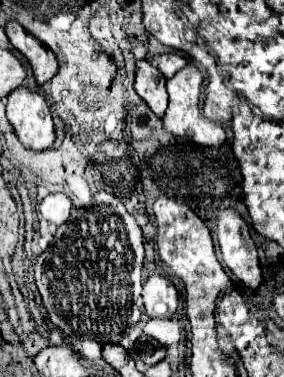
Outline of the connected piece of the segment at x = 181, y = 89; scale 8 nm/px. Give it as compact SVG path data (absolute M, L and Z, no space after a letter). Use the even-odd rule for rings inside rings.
M188 63L184 69L180 69L180 73L176 73L172 79L168 79L166 87L168 87L168 95L170 95L170 105L166 109L166 121L162 117L164 129L178 135L178 137L188 137L190 141L194 141L196 145L202 147L220 147L226 141L226 133L222 129L222 125L216 125L214 121L206 119L198 107L200 101L200 91L202 91L202 73Z

